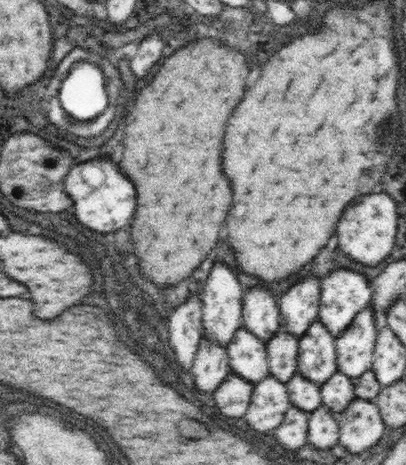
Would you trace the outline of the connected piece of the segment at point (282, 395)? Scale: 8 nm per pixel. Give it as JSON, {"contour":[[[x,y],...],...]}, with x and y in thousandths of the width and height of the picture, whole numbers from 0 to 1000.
{"contour":[[[663,800],[628,826],[606,903],[616,920],[655,933],[695,908],[714,871],[707,824]]]}

